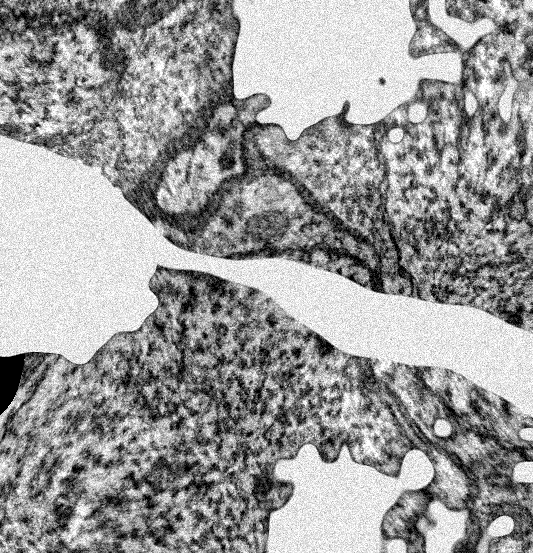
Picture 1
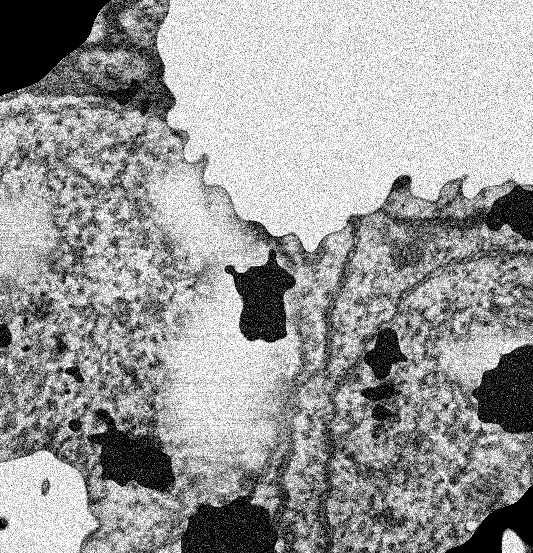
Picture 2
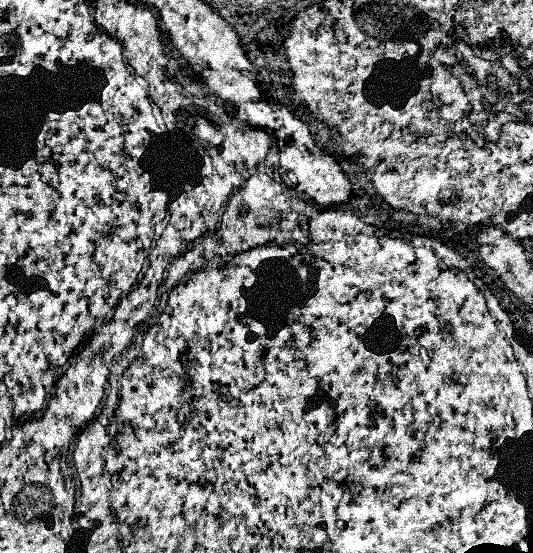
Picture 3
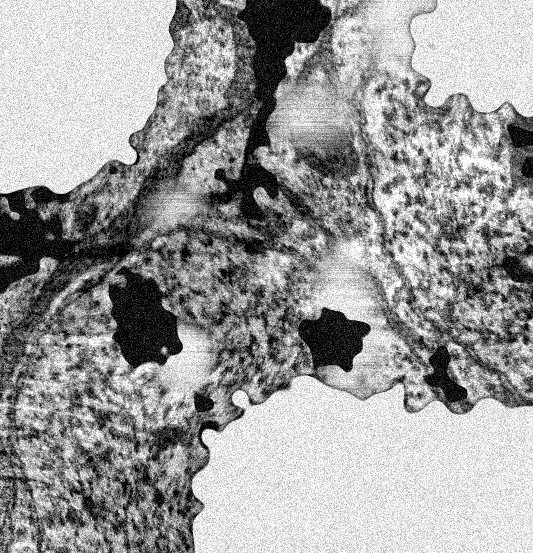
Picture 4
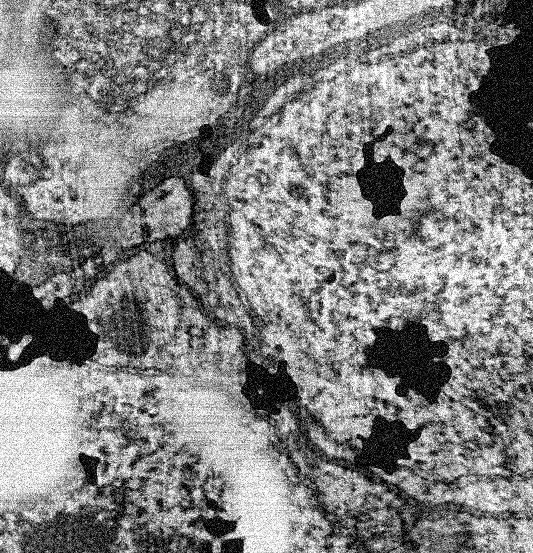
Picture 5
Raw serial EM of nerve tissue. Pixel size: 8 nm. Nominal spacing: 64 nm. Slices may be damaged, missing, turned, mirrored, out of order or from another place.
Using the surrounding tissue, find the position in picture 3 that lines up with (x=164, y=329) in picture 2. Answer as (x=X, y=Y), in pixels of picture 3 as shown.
(x=272, y=382)

